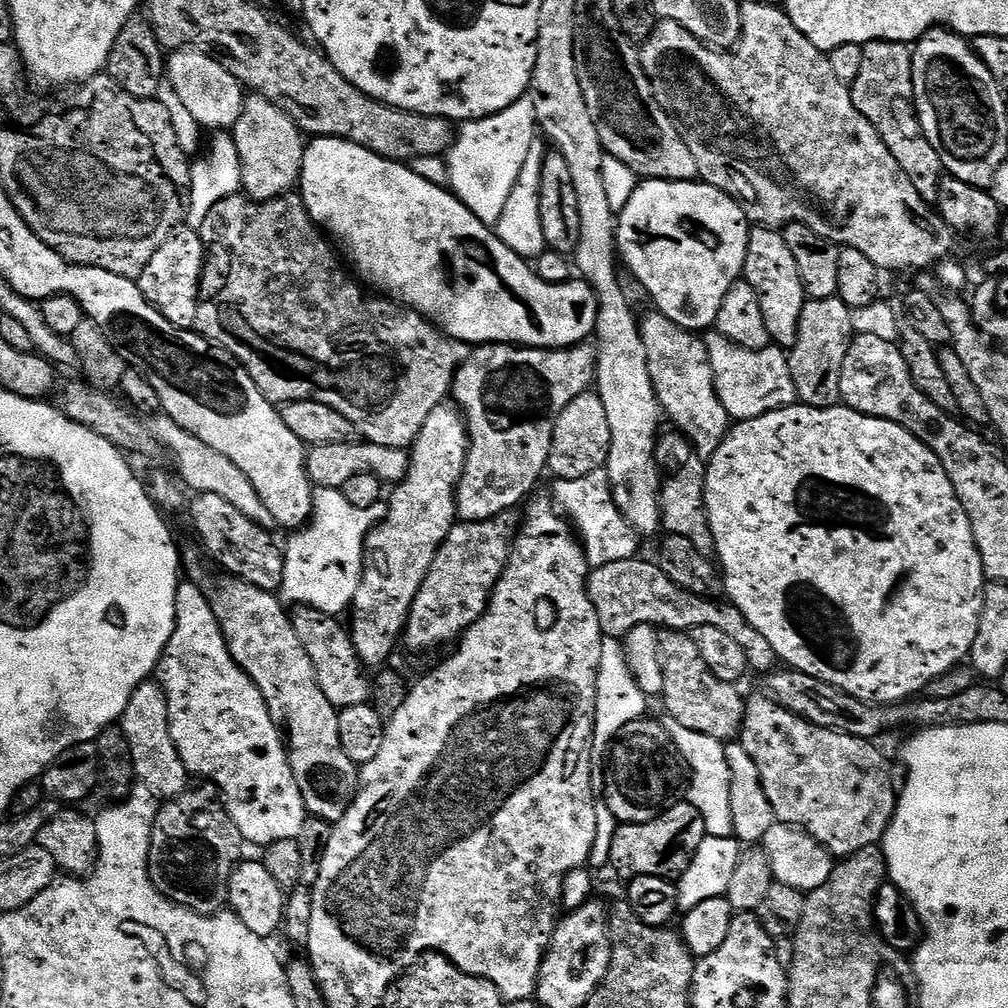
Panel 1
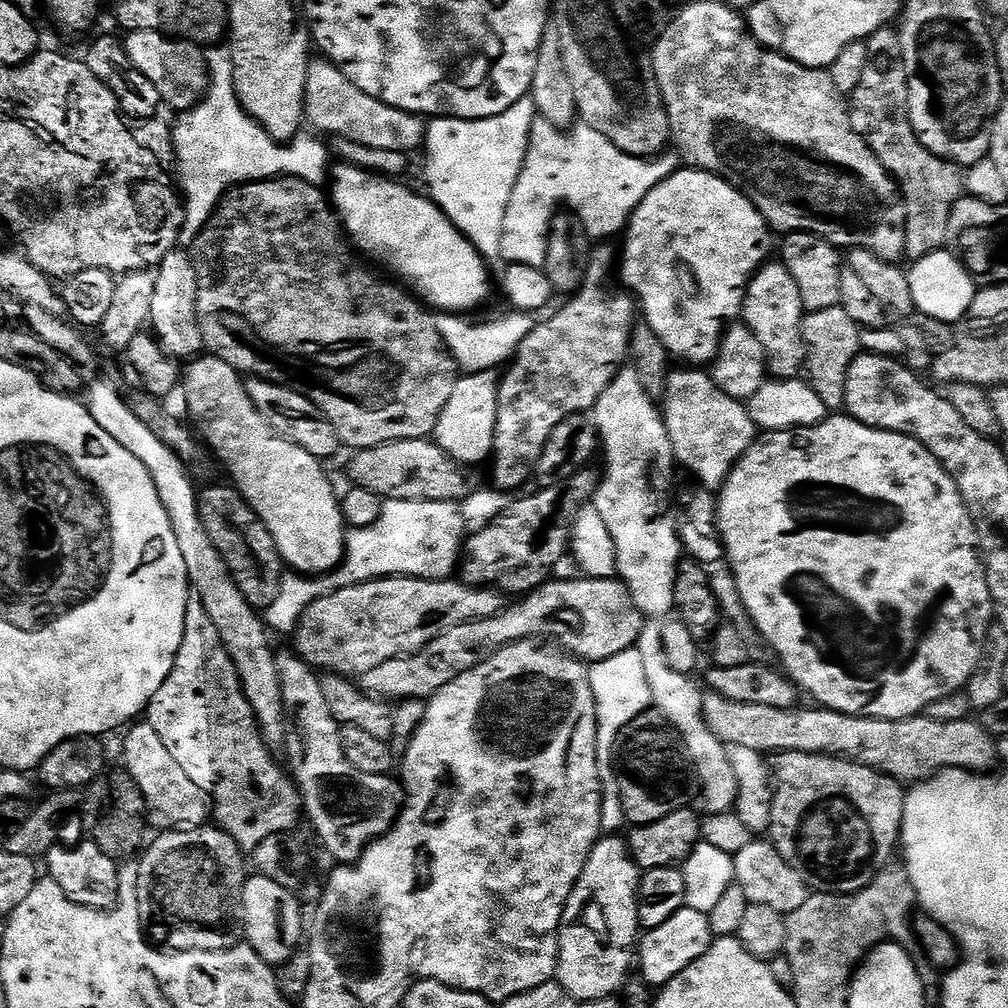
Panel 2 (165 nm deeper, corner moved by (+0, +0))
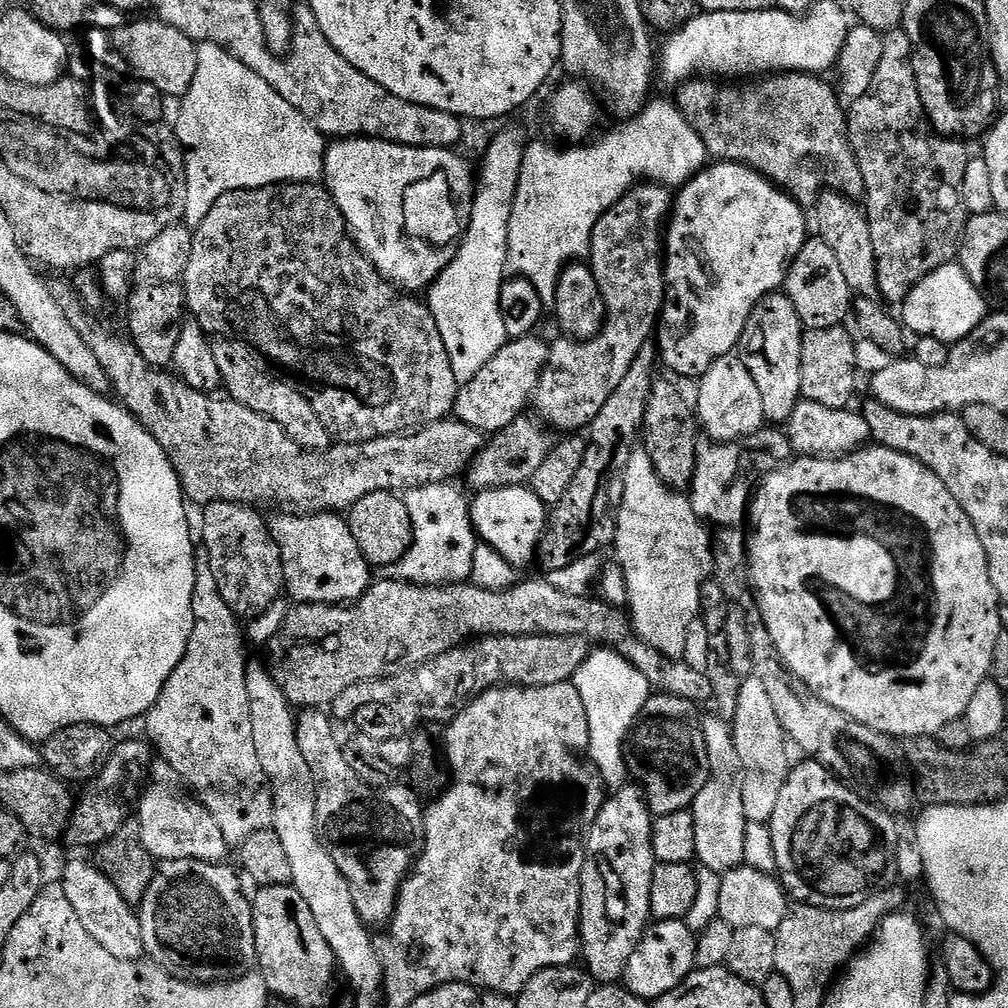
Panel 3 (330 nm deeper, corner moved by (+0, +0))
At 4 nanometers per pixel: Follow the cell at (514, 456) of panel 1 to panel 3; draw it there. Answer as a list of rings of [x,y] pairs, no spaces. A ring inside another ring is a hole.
[[[641,182],[628,189],[594,226],[590,242],[590,267],[598,282],[600,296],[606,302],[606,318],[602,330],[592,340],[574,340],[559,338],[551,341],[548,364],[540,375],[534,397],[535,415],[545,425],[553,429],[565,428],[568,434],[587,429],[592,420],[606,406],[610,394],[618,390],[626,370],[638,358],[638,350],[653,339],[658,328],[660,311],[664,309],[664,242],[666,239],[666,221],[669,219],[674,203],[674,196],[665,185],[655,182]]]

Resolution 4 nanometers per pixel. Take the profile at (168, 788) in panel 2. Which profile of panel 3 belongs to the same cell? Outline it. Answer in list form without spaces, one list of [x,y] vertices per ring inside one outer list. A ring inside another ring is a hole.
[[[162,758],[151,765],[150,780],[151,776],[152,785],[145,790],[144,797],[140,800],[138,831],[153,861],[178,858],[227,861],[230,845],[222,834],[222,826],[218,826],[214,814],[205,806],[204,801],[187,791],[180,792],[180,788],[182,789],[180,775]]]

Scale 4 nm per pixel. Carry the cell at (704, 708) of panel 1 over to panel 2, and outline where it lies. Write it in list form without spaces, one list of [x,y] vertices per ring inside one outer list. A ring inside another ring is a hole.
[[[709,691],[704,698],[704,717],[706,726],[724,744],[749,747],[761,754],[805,752],[839,756],[864,764],[883,776],[892,776],[904,786],[931,780],[945,768],[988,774],[998,764],[997,737],[972,718],[962,722],[934,722],[934,718],[921,714],[905,720],[883,720],[842,714],[823,706],[811,707],[778,710],[774,706],[750,706],[746,702],[730,702]]]

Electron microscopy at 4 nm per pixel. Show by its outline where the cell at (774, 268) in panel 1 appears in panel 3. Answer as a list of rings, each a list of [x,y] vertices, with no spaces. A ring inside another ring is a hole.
[[[780,290],[760,299],[746,322],[738,355],[758,386],[764,419],[769,425],[787,425],[794,406],[798,406],[802,399],[802,342],[805,331],[798,318],[798,310],[794,310],[794,302],[790,302],[790,298]]]

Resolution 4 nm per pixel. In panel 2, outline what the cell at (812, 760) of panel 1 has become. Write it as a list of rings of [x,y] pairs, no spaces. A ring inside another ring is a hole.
[[[781,752],[775,757],[770,768],[773,782],[772,790],[772,826],[770,829],[770,842],[786,858],[786,862],[795,872],[801,876],[812,892],[833,892],[834,894],[854,894],[870,882],[874,882],[876,875],[890,863],[892,856],[897,855],[898,845],[902,840],[904,826],[904,798],[905,789],[900,781],[892,776],[883,776],[882,773],[868,768],[864,764],[855,764],[852,760],[846,760],[839,756],[819,756],[818,754],[806,754],[805,752]]]

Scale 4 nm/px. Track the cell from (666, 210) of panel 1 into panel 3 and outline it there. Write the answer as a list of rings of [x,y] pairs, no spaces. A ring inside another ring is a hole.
[[[716,162],[705,167],[703,172],[692,177],[687,184],[683,185],[675,193],[670,219],[666,224],[666,239],[664,242],[664,309],[660,311],[658,321],[658,360],[673,372],[671,375],[685,376],[686,379],[695,381],[704,376],[718,358],[733,355],[740,347],[740,339],[746,330],[746,322],[754,310],[754,306],[764,296],[783,289],[784,280],[788,276],[788,268],[792,265],[792,259],[802,250],[804,241],[809,239],[810,224],[806,219],[806,212],[802,205],[793,200],[788,193],[783,192],[776,185],[771,184],[765,176],[759,176],[752,168],[744,164],[729,164],[727,162]]]

